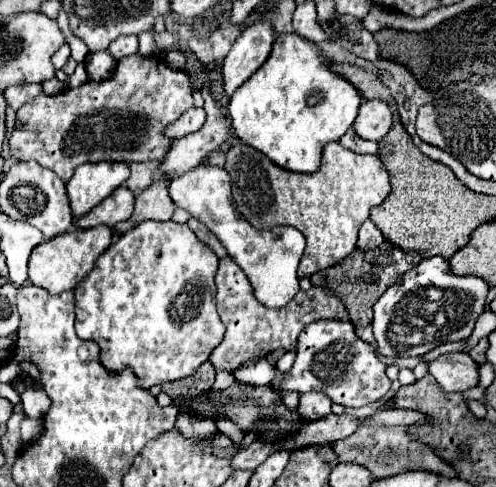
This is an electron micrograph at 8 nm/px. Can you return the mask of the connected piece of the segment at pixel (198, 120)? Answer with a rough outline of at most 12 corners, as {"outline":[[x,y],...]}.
{"outline":[[188,108],[168,126],[170,138],[182,138],[200,130],[204,108]]}

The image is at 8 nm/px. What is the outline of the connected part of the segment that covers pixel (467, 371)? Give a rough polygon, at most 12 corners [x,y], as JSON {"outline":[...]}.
{"outline":[[464,352],[428,362],[446,392],[478,382],[478,366]]}

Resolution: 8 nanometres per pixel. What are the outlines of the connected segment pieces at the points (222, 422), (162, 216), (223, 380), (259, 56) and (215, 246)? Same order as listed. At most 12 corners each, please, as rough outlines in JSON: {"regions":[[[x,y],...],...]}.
{"regions":[[[225,415],[217,422],[221,435],[239,442],[244,431]],[[170,180],[152,182],[136,198],[134,214],[116,224],[124,232],[144,220],[170,220]],[[219,370],[212,390],[226,390],[234,377],[230,371]],[[248,26],[224,58],[228,98],[266,62],[274,32]],[[194,218],[188,226],[208,248],[214,250],[218,258],[224,258],[228,252],[220,240]]]}

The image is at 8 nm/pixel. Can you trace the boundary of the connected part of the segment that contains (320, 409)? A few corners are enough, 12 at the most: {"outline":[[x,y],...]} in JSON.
{"outline":[[320,392],[300,394],[304,420],[330,414],[332,400]]}

